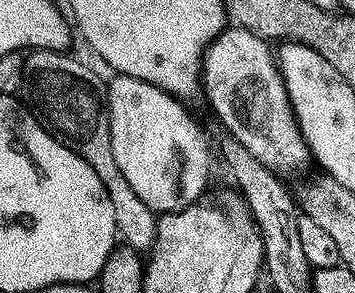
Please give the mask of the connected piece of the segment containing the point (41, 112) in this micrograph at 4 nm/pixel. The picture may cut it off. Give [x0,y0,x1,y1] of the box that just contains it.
[19,49,157,252]

